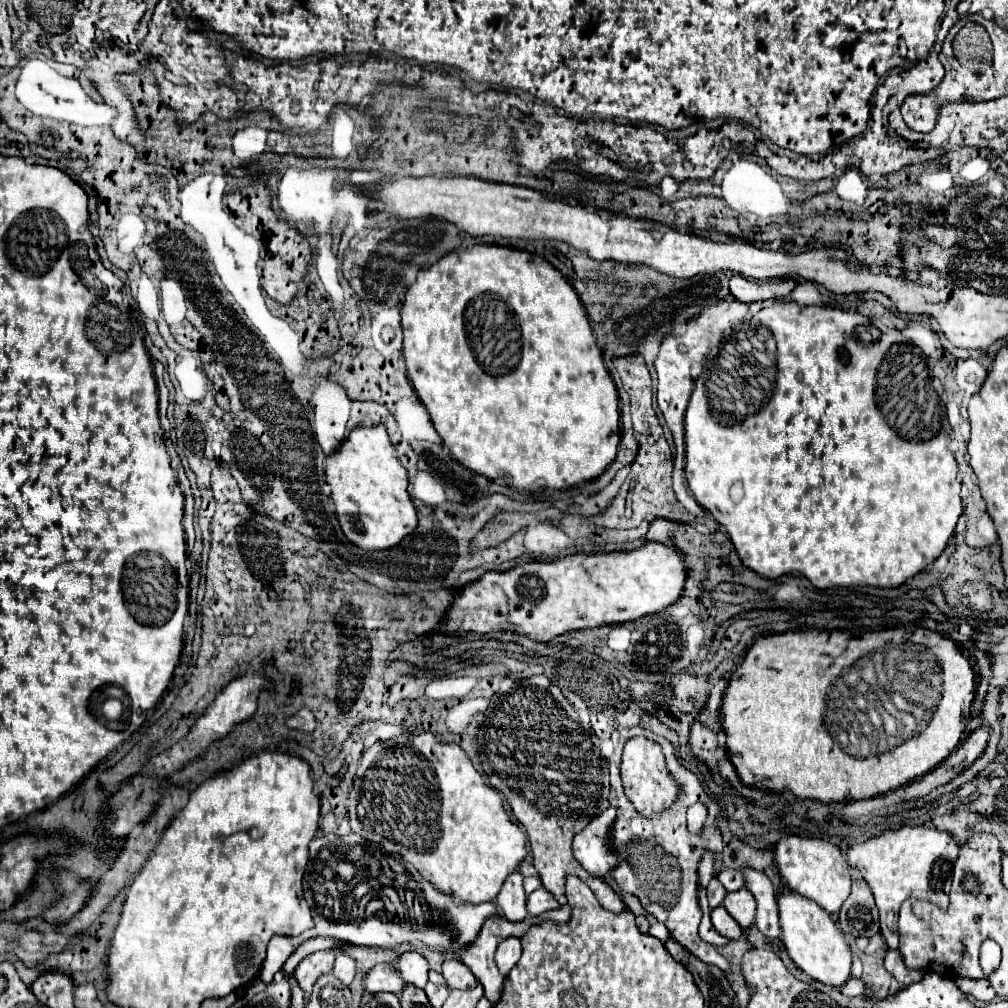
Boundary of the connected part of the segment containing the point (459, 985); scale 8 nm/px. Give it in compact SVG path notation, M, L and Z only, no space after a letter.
M446 959L444 961L444 969L442 969L444 979L448 981L450 989L472 989L478 985L476 977L472 975L472 971L458 959Z

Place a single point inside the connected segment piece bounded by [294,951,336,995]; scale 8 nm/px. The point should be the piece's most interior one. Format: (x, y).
(315, 965)

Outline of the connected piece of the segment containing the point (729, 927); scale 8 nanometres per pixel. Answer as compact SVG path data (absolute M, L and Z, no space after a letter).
M722 905L712 911L712 925L714 925L716 931L718 931L720 935L724 935L726 939L740 939L742 933L744 933L744 931L740 929L740 925L732 919L732 915L730 915Z

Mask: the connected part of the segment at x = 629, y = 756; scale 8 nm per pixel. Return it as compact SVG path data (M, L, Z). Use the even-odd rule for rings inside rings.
M634 737L624 745L624 755L622 755L622 781L624 781L624 791L628 799L634 803L634 807L642 815L652 815L652 813L662 813L666 807L670 807L678 795L678 785L674 779L670 779L666 765L664 765L664 755L660 751L660 745L646 737Z

